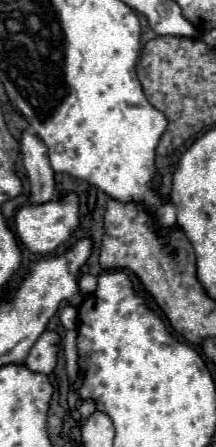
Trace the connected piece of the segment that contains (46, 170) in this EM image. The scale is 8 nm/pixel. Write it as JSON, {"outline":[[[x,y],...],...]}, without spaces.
{"outline":[[[24,131],[20,139],[20,151],[30,179],[30,201],[46,203],[54,199],[54,171],[42,139],[30,131]]]}

